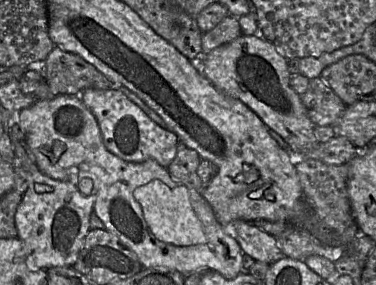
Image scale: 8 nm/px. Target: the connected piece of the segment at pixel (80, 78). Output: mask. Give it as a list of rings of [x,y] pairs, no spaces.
[[[55,46],[41,67],[43,68],[44,80],[51,92],[51,97],[59,94],[80,95],[86,88],[115,88],[137,104],[159,126],[162,128],[168,127],[164,119],[155,110],[149,107],[137,94],[122,84],[110,81],[102,72],[98,71],[93,64],[87,62],[75,53],[68,52]]]

